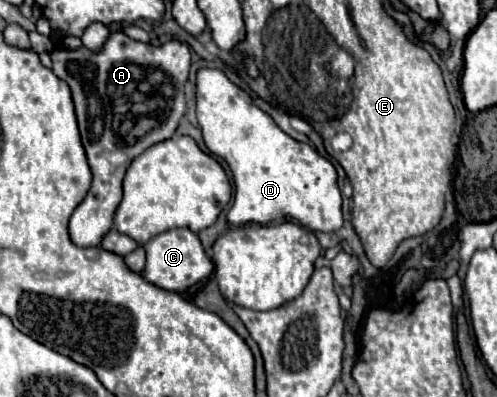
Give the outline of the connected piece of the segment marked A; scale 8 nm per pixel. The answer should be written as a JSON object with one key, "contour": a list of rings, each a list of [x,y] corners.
{"contour":[[[112,32],[106,38],[100,52],[90,52],[86,46],[80,46],[80,48],[62,48],[60,46],[50,52],[50,58],[52,58],[54,74],[70,86],[72,100],[76,106],[82,144],[84,144],[84,150],[88,156],[88,164],[92,168],[92,176],[94,176],[90,192],[76,206],[76,210],[70,218],[70,238],[78,246],[98,246],[102,236],[112,226],[114,210],[118,208],[118,204],[122,200],[122,180],[124,180],[124,174],[126,174],[132,158],[138,156],[140,152],[144,152],[146,148],[150,148],[152,144],[168,140],[176,132],[178,122],[186,112],[184,84],[188,80],[192,54],[190,54],[188,44],[184,44],[180,40],[170,40],[162,46],[152,46],[152,44],[132,40],[122,32]]]}

